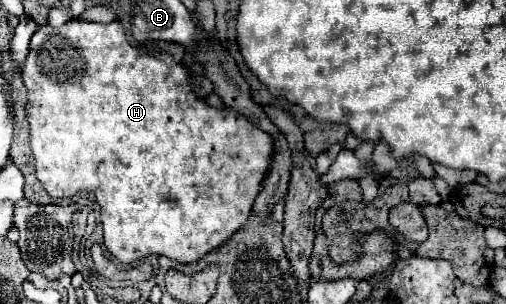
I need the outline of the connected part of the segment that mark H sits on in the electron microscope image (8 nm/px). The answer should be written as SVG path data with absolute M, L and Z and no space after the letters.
M67 21L63 27L53 29L49 23L39 27L31 37L29 55L25 59L21 77L27 87L27 111L31 125L31 151L35 155L37 179L45 187L51 197L63 199L79 193L93 193L97 203L101 205L101 223L105 247L117 257L121 263L133 263L147 255L165 255L179 263L199 261L205 253L213 251L221 243L225 243L239 227L245 225L251 205L259 193L261 177L265 177L265 169L269 169L269 157L273 153L271 137L255 127L249 119L235 113L227 107L211 107L205 97L199 97L193 89L191 75L185 63L177 63L169 53L157 53L155 59L143 59L143 49L133 47L127 41L127 33L119 21L113 23L87 23L87 21Z

